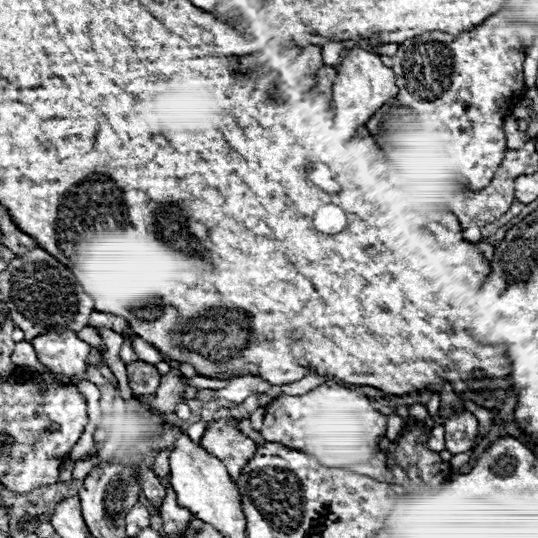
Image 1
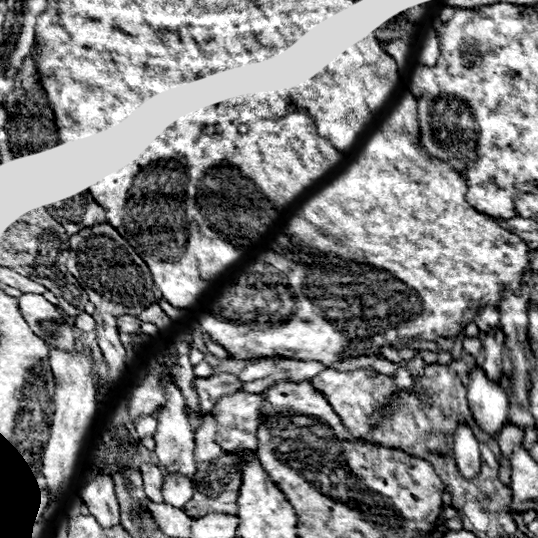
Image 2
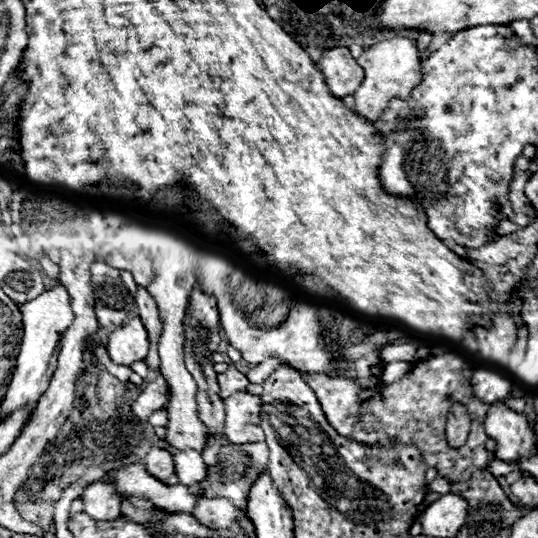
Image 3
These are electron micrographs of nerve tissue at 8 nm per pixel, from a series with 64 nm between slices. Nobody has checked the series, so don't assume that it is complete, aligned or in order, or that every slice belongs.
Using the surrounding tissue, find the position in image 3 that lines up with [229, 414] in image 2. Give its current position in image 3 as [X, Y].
[241, 409]

